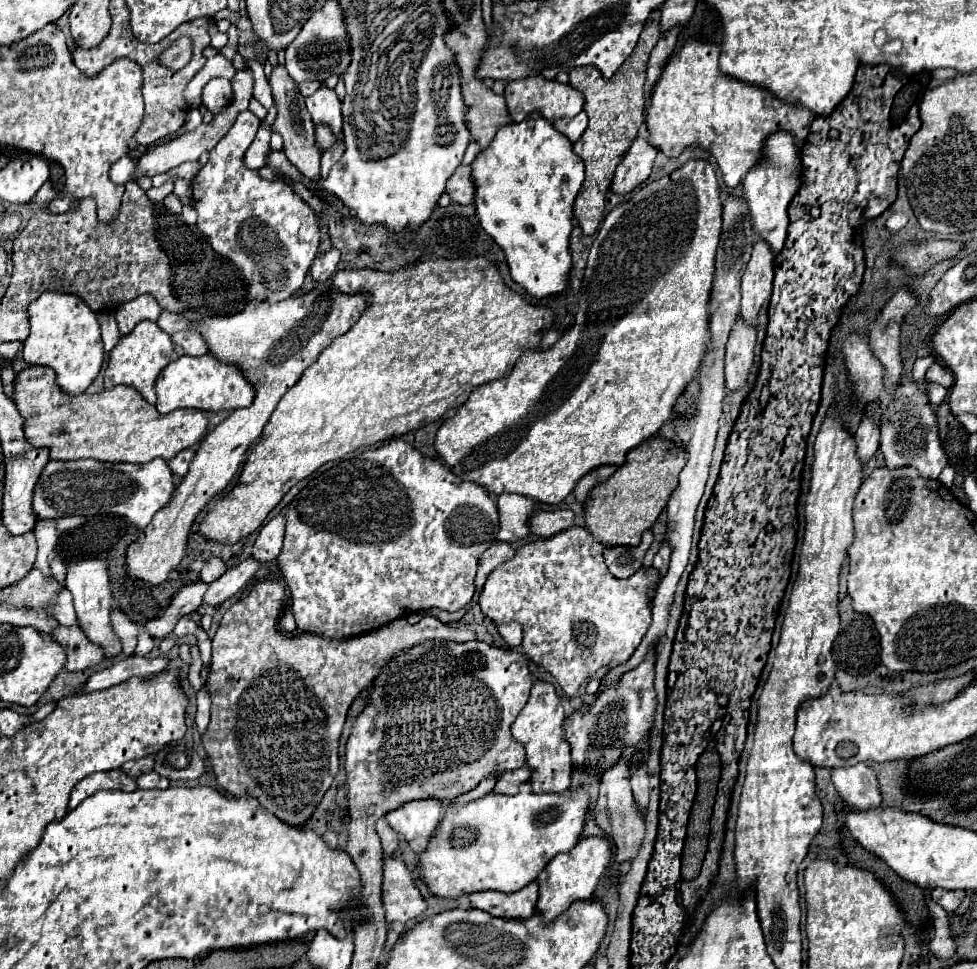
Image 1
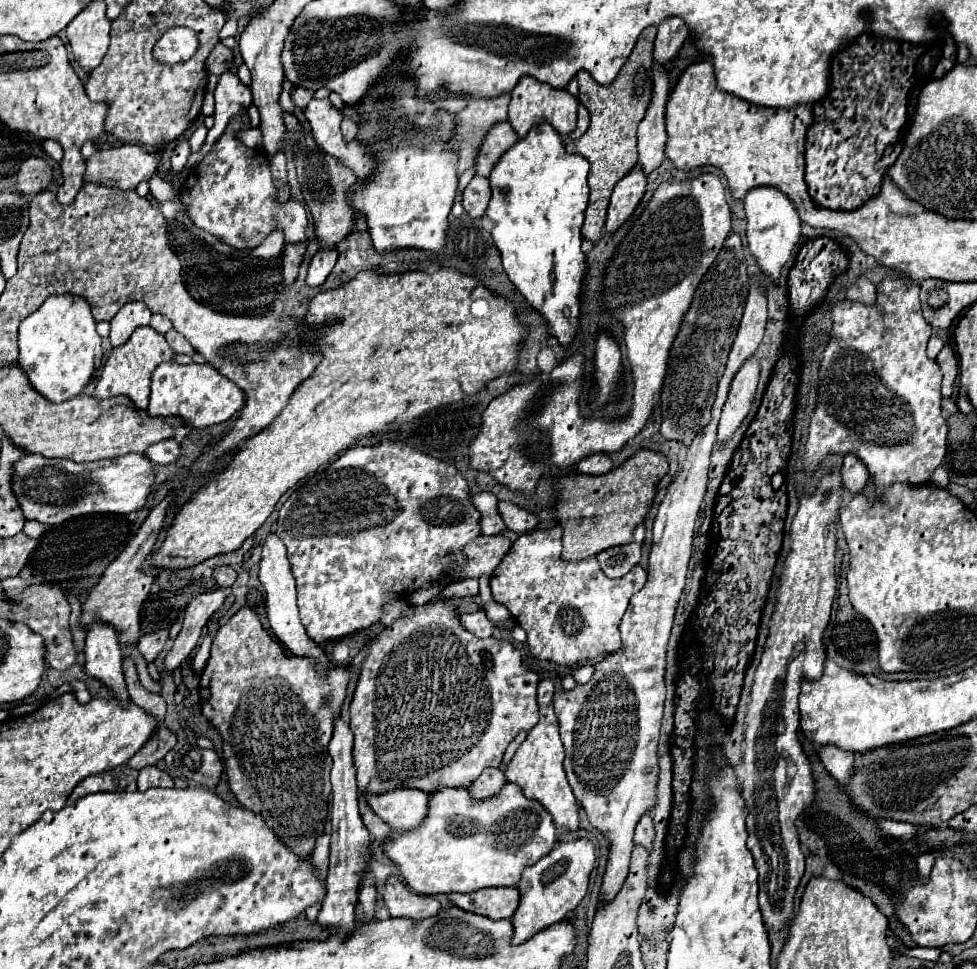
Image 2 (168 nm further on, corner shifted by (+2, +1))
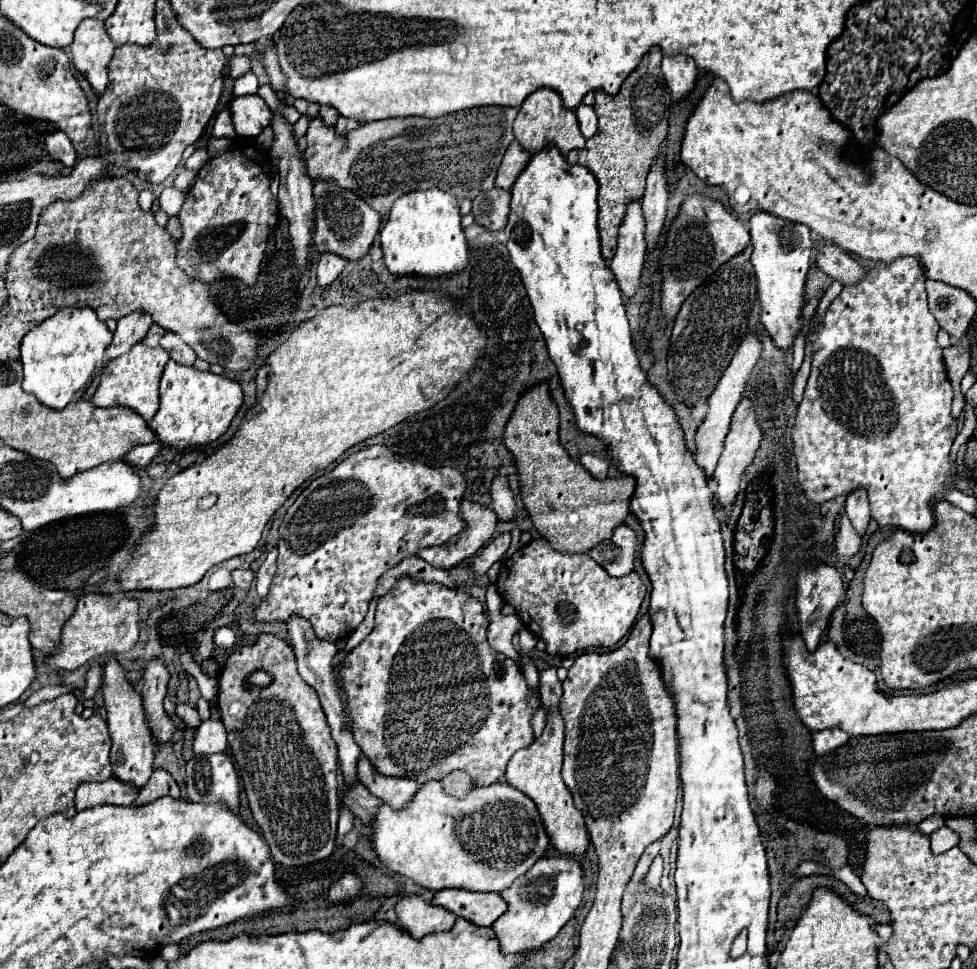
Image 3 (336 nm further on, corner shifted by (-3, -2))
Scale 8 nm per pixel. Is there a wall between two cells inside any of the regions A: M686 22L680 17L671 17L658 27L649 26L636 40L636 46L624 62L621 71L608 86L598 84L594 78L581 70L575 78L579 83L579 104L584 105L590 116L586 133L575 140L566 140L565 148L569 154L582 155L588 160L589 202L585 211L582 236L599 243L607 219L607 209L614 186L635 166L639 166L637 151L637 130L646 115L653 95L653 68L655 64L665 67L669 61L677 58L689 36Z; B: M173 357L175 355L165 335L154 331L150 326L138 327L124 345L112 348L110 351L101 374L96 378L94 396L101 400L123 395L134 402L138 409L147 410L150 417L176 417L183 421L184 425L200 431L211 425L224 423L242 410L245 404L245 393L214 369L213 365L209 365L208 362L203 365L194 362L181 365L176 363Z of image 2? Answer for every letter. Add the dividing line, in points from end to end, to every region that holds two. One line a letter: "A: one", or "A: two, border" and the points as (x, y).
A: two, border (657, 27), (652, 44), (652, 58), (655, 63)
B: two, border (172, 358), (163, 361), (151, 373), (147, 409)

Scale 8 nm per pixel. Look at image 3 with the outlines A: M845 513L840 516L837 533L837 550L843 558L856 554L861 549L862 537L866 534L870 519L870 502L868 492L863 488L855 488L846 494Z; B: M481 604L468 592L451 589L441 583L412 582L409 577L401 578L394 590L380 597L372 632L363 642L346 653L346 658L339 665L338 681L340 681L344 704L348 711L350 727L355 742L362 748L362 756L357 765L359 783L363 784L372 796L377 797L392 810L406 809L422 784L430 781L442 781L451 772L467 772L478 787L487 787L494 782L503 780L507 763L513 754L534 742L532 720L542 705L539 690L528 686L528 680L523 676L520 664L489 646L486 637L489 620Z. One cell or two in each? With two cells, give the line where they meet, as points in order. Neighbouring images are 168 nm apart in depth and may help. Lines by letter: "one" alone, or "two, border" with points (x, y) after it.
A: two, border (844, 514), (852, 525), (861, 537)
B: two, border (362, 755), (383, 776), (408, 777), (420, 785)

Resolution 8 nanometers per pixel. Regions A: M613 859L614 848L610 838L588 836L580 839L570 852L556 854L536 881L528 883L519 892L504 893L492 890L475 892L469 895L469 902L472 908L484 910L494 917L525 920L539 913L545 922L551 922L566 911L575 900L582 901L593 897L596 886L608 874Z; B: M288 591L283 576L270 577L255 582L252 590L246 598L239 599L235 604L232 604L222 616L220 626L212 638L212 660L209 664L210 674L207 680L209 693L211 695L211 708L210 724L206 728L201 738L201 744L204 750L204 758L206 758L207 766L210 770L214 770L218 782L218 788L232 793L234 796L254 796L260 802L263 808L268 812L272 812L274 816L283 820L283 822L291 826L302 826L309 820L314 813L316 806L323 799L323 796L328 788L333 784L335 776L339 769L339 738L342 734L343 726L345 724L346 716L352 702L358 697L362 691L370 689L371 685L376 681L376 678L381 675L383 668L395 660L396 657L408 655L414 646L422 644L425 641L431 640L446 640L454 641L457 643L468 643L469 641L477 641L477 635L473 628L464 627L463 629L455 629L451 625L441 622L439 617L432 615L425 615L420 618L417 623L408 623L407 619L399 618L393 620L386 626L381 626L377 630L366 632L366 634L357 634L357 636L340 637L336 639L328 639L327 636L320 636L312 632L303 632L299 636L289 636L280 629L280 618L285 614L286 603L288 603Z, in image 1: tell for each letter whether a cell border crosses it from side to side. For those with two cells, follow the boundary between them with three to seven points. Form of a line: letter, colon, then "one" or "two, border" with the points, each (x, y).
A: two, border (536, 881), (538, 884), (538, 897), (535, 904), (537, 912)
B: one

